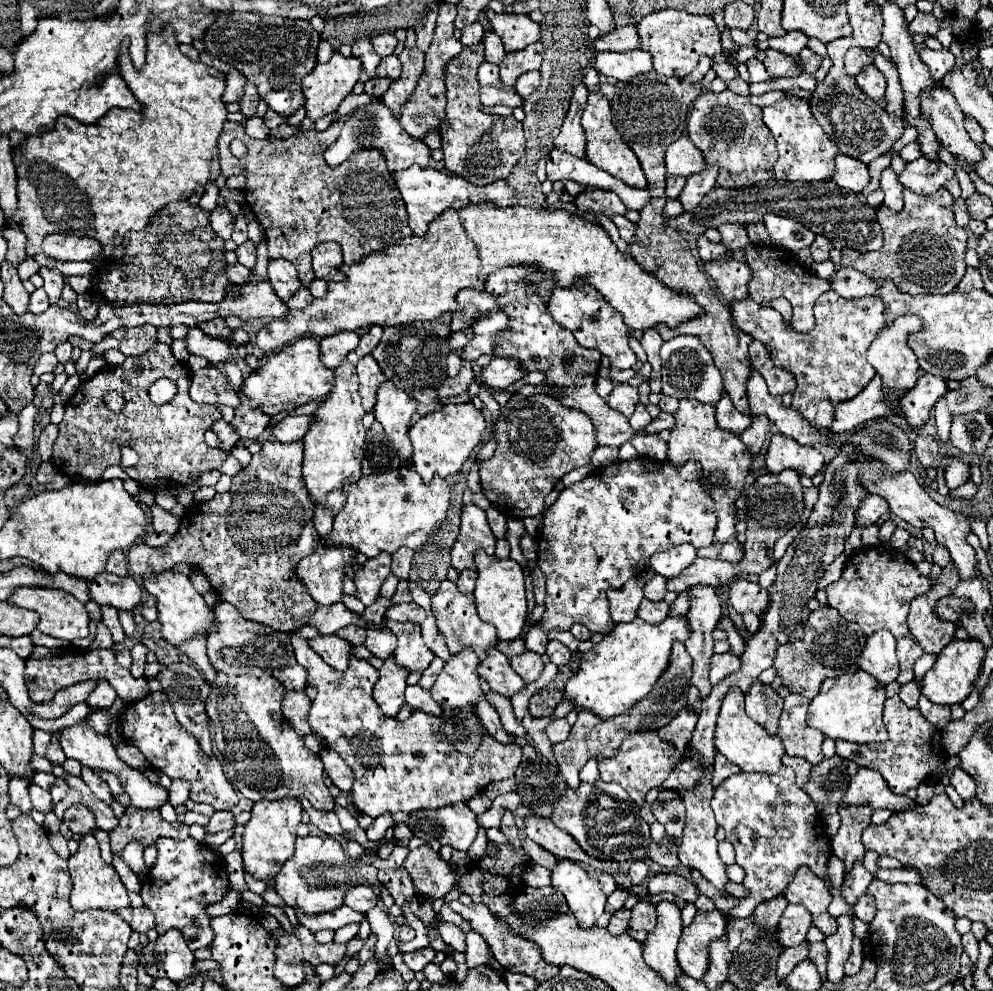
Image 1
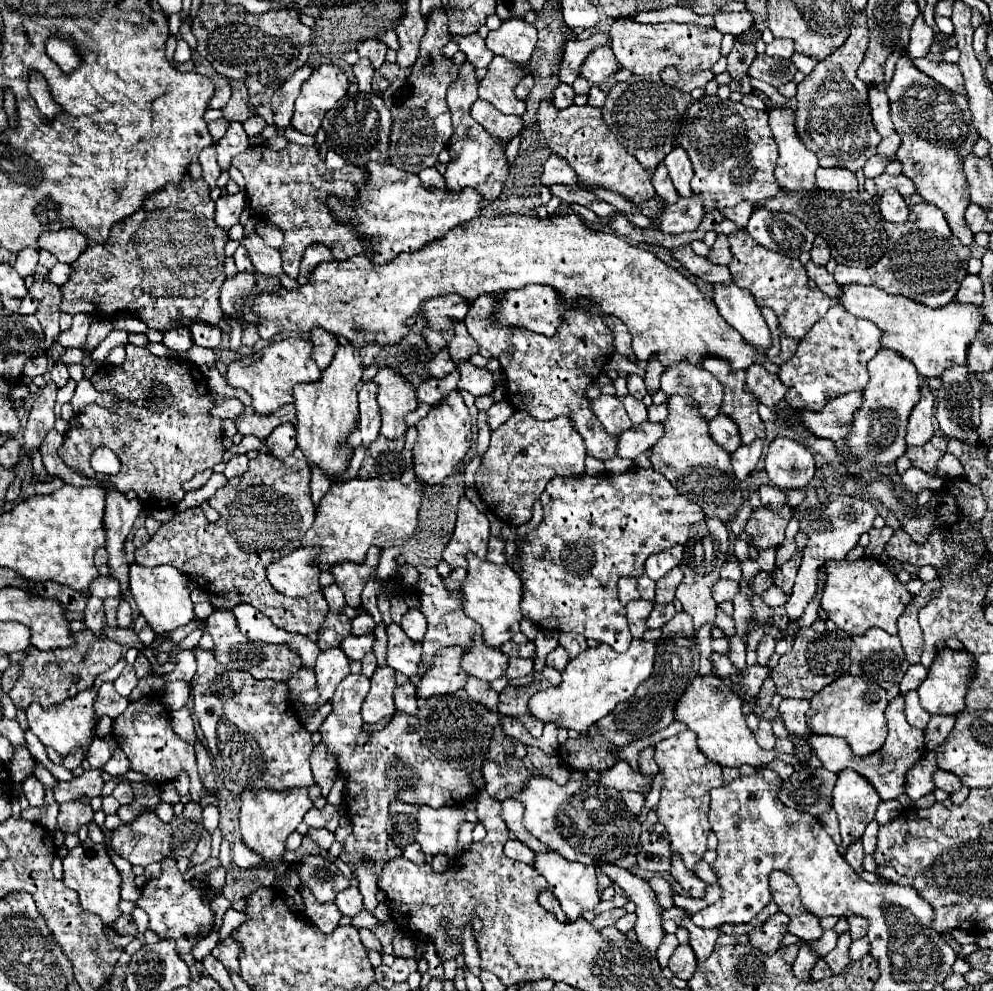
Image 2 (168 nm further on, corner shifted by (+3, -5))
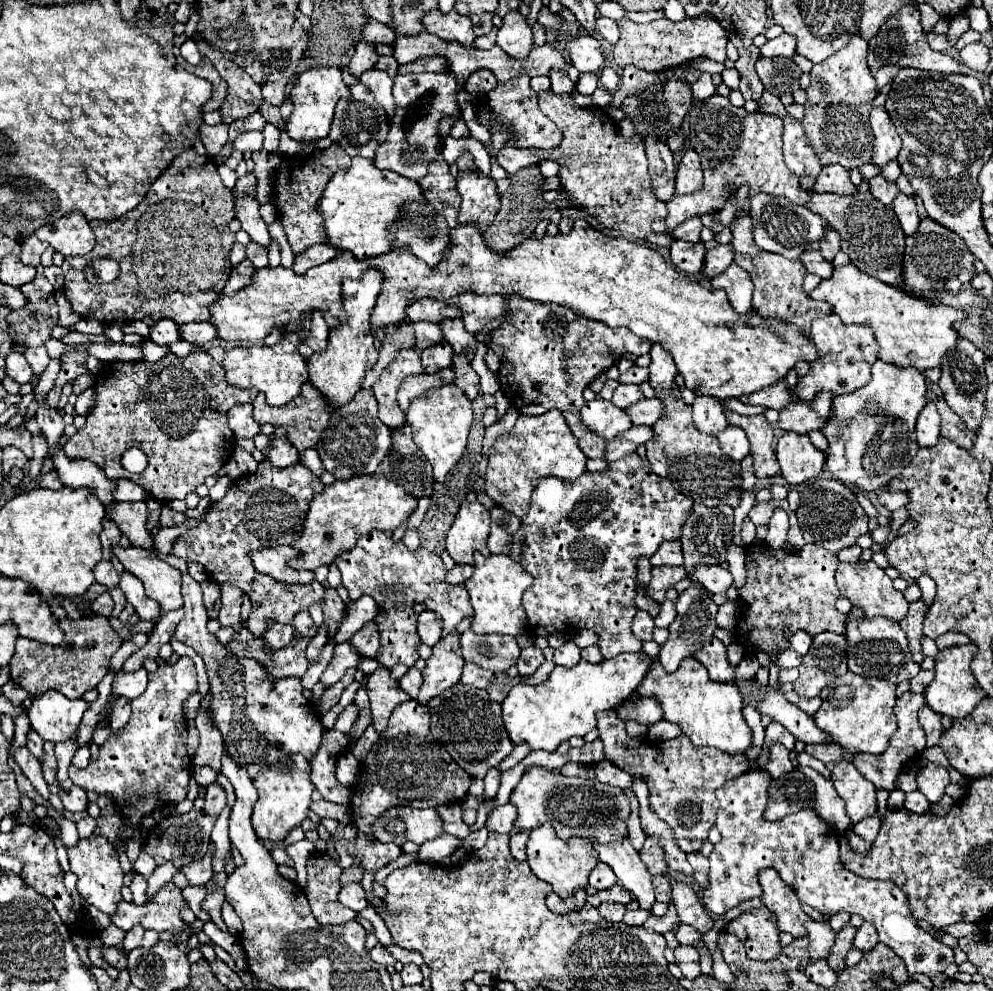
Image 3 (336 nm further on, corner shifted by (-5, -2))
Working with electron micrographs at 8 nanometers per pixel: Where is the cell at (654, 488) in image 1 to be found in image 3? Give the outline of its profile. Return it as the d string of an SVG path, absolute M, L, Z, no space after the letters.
M631 454L631 470L627 470L625 466L623 468L613 468L615 464L611 464L609 472L601 474L601 472L585 472L581 478L569 482L569 480L561 480L561 478L543 478L539 480L537 488L533 490L533 496L531 496L531 508L527 512L527 516L521 520L521 528L515 532L513 536L513 544L511 544L511 558L515 562L519 562L531 576L533 576L533 584L525 590L523 594L523 608L527 612L527 620L529 620L529 632L533 636L549 636L553 632L573 632L573 630L579 630L579 628L591 628L593 632L597 632L599 636L599 648L603 652L607 652L607 658L615 658L623 652L639 652L641 650L641 640L635 638L633 630L631 630L631 620L637 612L635 608L635 576L637 576L637 560L641 556L651 556L657 552L657 548L663 544L663 542L669 542L669 540L679 540L681 536L681 528L683 524L687 522L689 514L691 514L691 508L693 508L693 500L683 496L681 492L677 492L673 488L673 484L667 480L667 478L659 478L649 462L645 458L639 458L637 454Z

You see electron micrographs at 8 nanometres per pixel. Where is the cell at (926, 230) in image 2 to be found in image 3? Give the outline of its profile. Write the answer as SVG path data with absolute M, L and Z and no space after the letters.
M923 218L917 232L905 238L905 260L903 260L903 276L901 276L901 288L903 290L915 290L915 292L951 292L957 294L959 288L975 276L975 256L971 250L967 250L967 244L963 238L959 238L955 232L945 228L943 224Z

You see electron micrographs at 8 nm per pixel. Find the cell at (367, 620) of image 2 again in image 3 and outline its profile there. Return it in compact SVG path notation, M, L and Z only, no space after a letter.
M365 624L353 638L351 638L355 650L359 650L359 654L363 654L365 658L373 658L377 656L379 650L379 632L373 624Z

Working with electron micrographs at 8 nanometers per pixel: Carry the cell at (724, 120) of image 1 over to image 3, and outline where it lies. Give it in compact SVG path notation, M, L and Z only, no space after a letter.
M713 94L707 100L693 100L689 112L689 146L701 156L705 180L701 190L689 196L675 194L675 198L667 204L667 234L673 234L673 228L691 216L703 216L721 210L725 206L725 200L731 196L727 184L731 184L733 188L749 186L751 196L767 192L793 204L805 204L809 192L799 186L799 178L795 178L795 174L791 174L783 162L781 130L783 120L779 116L759 110L747 112L743 106L733 106L729 98L723 98L719 94Z

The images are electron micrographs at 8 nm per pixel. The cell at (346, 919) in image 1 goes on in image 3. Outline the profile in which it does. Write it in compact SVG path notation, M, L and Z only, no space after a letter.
M377 944L375 948L371 948L371 960L377 962L377 964L383 964L383 966L393 966L395 964L393 954L383 944Z

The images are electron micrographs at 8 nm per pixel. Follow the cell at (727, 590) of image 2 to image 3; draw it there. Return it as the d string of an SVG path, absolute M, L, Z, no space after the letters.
M699 566L693 572L695 580L713 594L723 594L733 586L733 576L721 566Z

